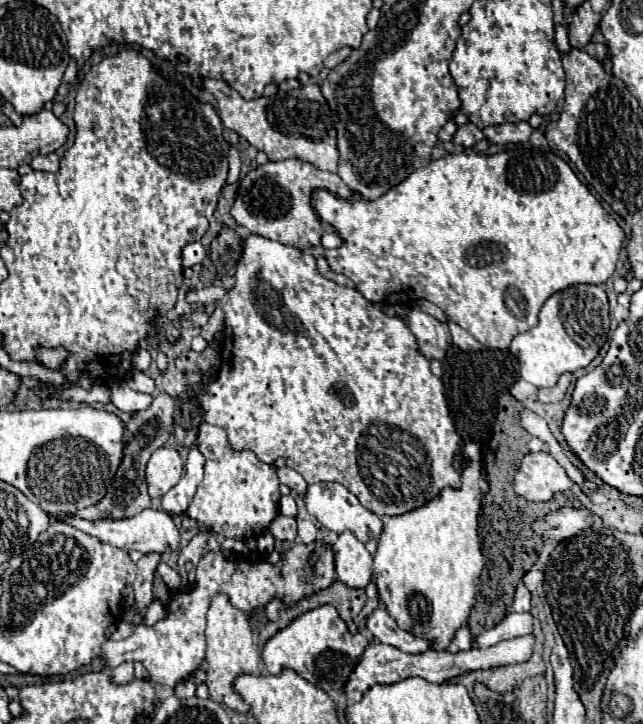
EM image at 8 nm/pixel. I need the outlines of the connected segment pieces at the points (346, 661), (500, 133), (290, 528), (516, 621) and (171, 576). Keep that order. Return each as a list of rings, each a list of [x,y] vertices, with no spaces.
[[[330,604],[318,606],[296,616],[286,628],[278,630],[262,648],[262,662],[270,674],[280,674],[282,668],[292,668],[298,676],[322,688],[324,692],[340,690],[348,672],[356,666],[356,660],[368,646],[368,640],[360,634],[352,636],[344,626],[344,620],[338,616],[336,608]]]
[[[518,122],[518,124],[488,126],[482,132],[494,144],[518,144],[518,142],[526,142],[530,138],[532,128],[528,122]]]
[[[278,514],[268,530],[280,542],[294,542],[294,538],[296,538],[296,520]]]
[[[530,612],[524,614],[508,614],[500,624],[492,630],[486,630],[474,638],[472,648],[488,648],[502,640],[512,640],[518,636],[526,636],[532,632],[532,616]]]
[[[160,562],[160,564],[158,564],[158,574],[162,576],[162,580],[166,582],[166,586],[168,586],[170,590],[178,590],[178,588],[180,588],[180,576],[178,576],[178,572],[172,570],[168,564]]]

